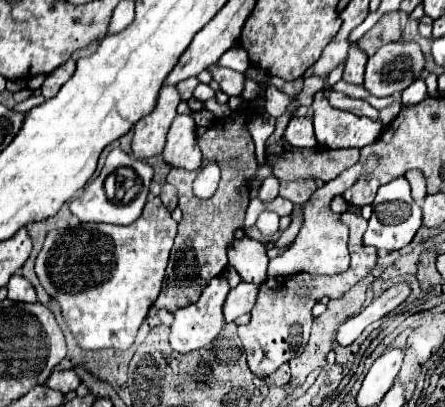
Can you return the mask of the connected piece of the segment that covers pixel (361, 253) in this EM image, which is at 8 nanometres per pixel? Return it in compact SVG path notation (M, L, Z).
M351 212L341 214L341 220L349 226L351 263L345 274L335 274L335 276L293 274L293 276L269 278L259 286L257 302L251 310L251 322L247 326L239 326L239 338L243 342L249 368L255 376L265 378L273 374L281 364L299 356L307 346L311 324L313 324L311 308L324 296L329 299L341 298L351 286L355 286L361 278L365 278L375 268L377 250L363 244L363 232L367 228L367 220Z

